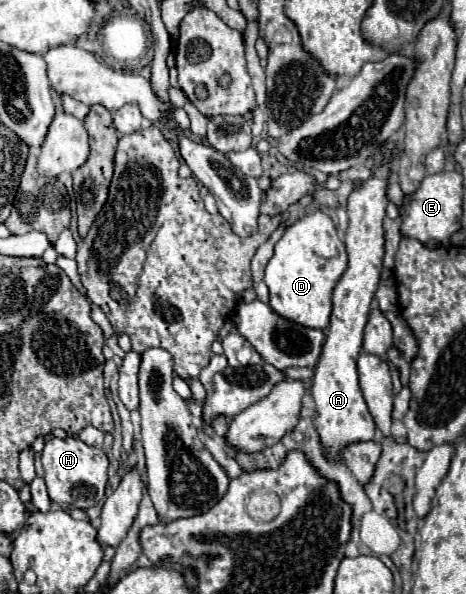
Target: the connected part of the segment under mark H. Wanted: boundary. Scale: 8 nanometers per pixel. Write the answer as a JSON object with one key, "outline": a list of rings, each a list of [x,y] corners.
{"outline":[[[50,438],[42,450],[42,466],[44,480],[48,486],[50,500],[56,502],[64,510],[72,508],[90,508],[104,498],[106,490],[106,472],[108,472],[108,456],[104,450],[84,444],[80,438]]]}

